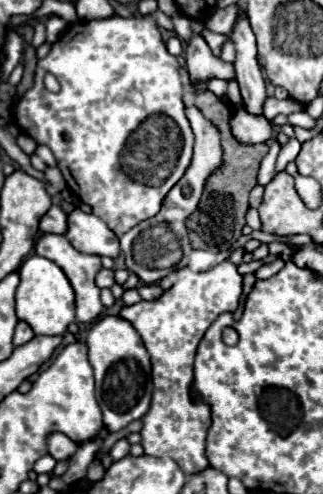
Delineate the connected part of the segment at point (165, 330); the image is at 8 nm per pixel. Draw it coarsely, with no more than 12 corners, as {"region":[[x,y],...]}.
{"region":[[229,260],[177,270],[121,310],[153,364],[141,446],[191,476],[207,466],[211,406],[193,360],[243,276]]}

